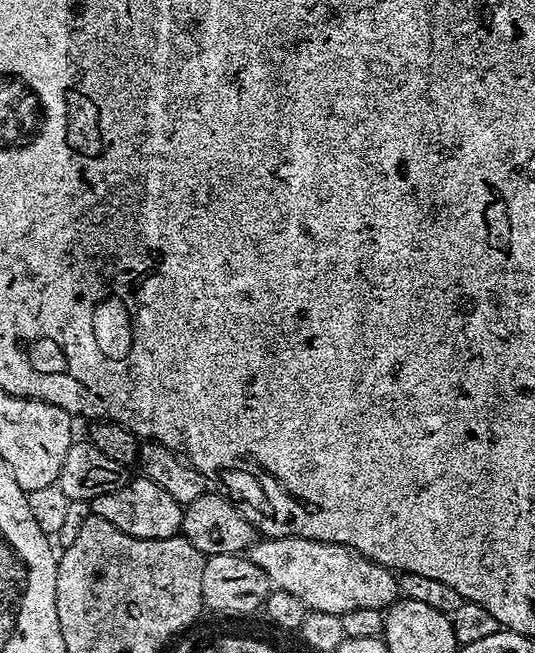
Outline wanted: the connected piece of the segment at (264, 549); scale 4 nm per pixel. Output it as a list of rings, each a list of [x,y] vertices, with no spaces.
[[[287,536],[286,538],[257,539],[246,550],[246,555],[262,574],[266,574],[269,585],[273,589],[281,588],[294,598],[298,598],[309,612],[321,612],[322,614],[334,614],[345,616],[350,610],[387,610],[390,605],[401,599],[400,581],[397,573],[390,568],[384,568],[378,562],[358,554],[347,544],[331,544],[330,542],[318,542],[301,536]]]

